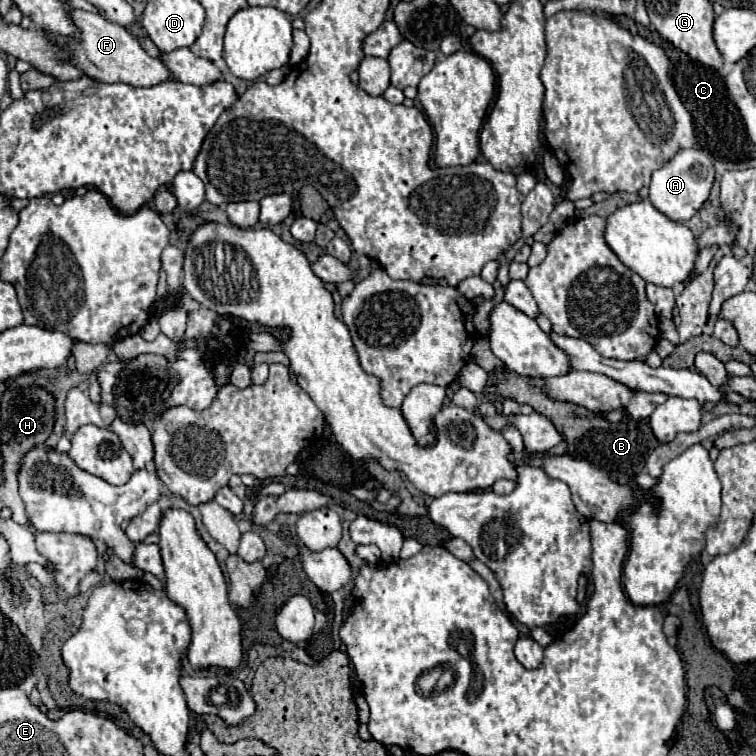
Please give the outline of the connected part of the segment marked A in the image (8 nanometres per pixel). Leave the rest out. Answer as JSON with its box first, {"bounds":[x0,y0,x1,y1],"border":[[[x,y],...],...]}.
{"bounds":[649,148,715,222],"border":[[[683,148],[663,168],[653,172],[649,186],[649,200],[667,218],[675,222],[687,222],[691,216],[697,214],[697,210],[709,198],[713,182],[715,182],[715,168],[711,156],[697,148]]]}

